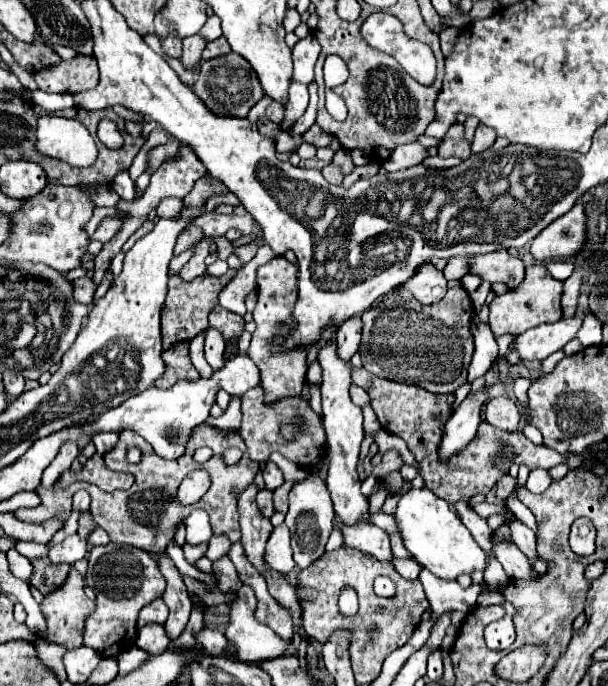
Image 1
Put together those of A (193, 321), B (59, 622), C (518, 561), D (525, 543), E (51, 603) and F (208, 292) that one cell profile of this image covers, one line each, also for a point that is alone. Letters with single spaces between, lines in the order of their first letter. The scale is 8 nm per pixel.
A F
B E
C
D

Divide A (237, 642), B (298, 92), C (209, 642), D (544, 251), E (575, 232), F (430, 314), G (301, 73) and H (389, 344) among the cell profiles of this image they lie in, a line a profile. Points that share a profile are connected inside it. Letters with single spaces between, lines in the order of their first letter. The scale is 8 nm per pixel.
A
B
C
D E
F H
G

